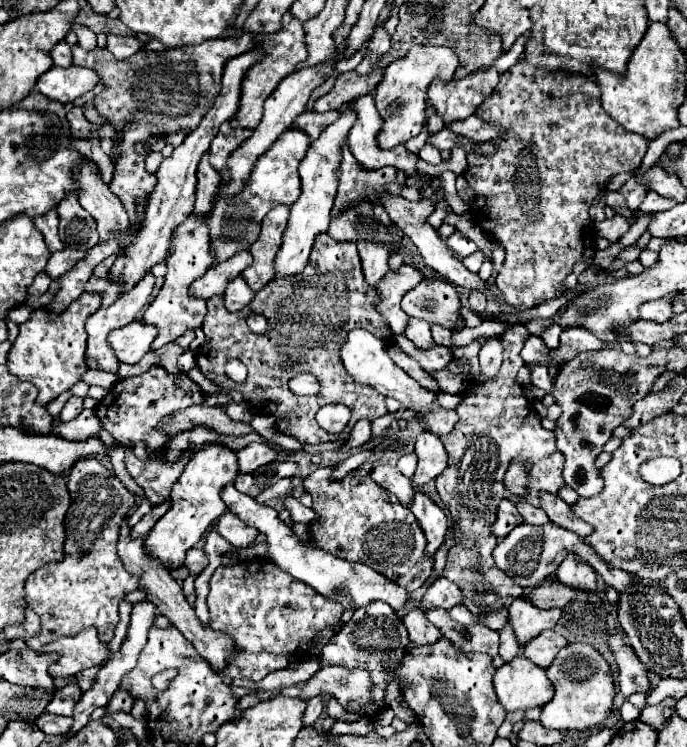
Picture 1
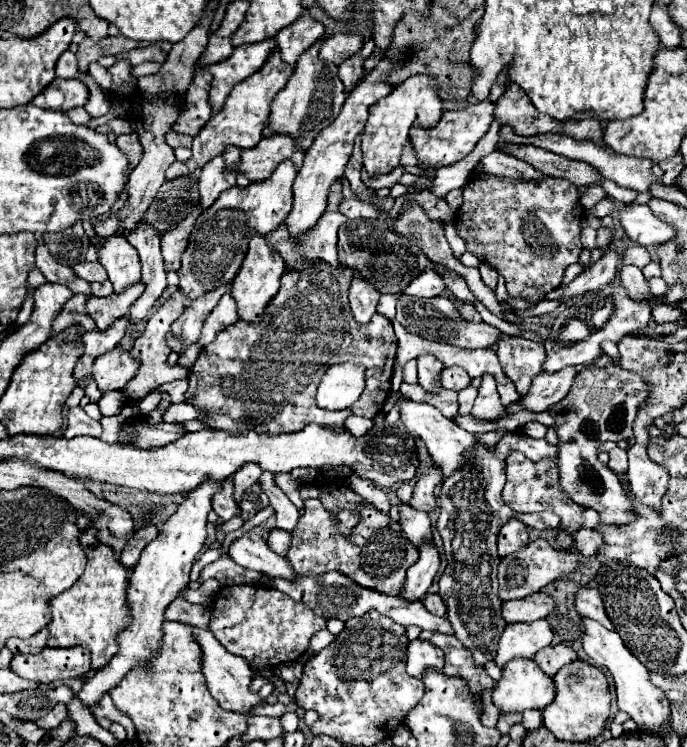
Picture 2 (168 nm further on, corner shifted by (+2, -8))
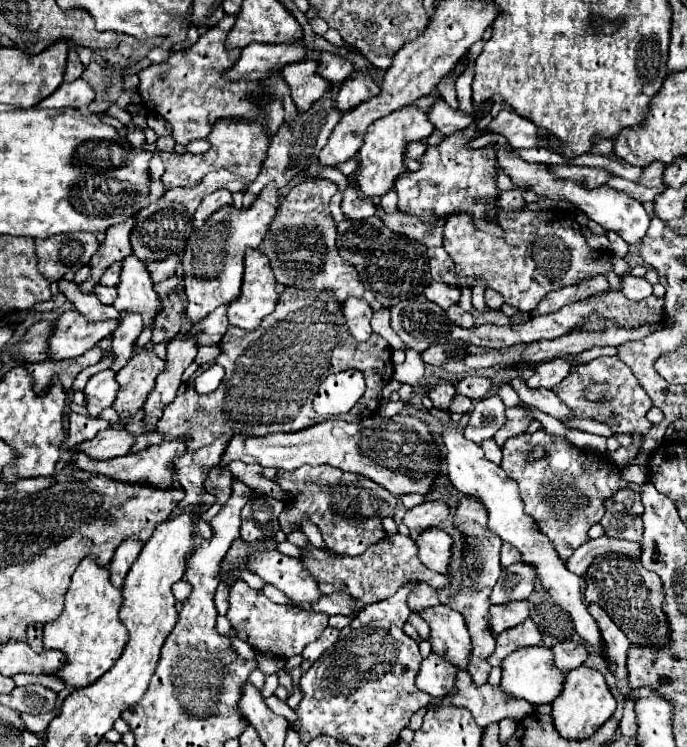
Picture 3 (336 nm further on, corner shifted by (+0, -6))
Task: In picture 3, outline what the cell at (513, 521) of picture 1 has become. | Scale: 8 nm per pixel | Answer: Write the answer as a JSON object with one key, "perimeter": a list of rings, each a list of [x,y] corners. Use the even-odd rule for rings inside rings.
{"perimeter":[[[504,542],[502,550],[500,550],[500,562],[502,562],[502,566],[506,568],[506,566],[518,562],[518,560],[522,560],[522,552],[518,552],[518,548],[514,548],[512,544]]]}

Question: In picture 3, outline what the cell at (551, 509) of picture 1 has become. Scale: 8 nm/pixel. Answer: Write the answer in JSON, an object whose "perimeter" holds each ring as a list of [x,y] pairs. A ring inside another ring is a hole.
{"perimeter":[[[600,536],[596,540],[588,540],[582,548],[578,548],[568,560],[566,560],[566,568],[570,572],[574,572],[576,576],[584,576],[586,568],[592,564],[592,560],[596,556],[602,556],[606,552],[618,552],[618,554],[632,554],[632,556],[640,556],[640,548],[634,542],[628,540],[616,540],[610,536]]]}

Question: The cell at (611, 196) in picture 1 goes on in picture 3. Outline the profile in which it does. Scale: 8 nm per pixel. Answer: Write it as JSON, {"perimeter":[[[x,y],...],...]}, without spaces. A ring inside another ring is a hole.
{"perimeter":[[[614,230],[612,232],[606,232],[606,236],[610,240],[610,254],[620,256],[620,258],[626,258],[626,254],[628,254],[628,242],[622,240]]]}

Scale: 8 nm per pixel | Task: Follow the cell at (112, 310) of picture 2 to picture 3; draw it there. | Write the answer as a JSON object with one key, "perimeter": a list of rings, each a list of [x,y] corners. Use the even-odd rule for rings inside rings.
{"perimeter":[[[66,310],[56,322],[58,326],[54,328],[54,338],[50,338],[50,350],[54,354],[52,360],[62,360],[76,358],[96,346],[120,326],[122,318],[90,322],[78,310]]]}

